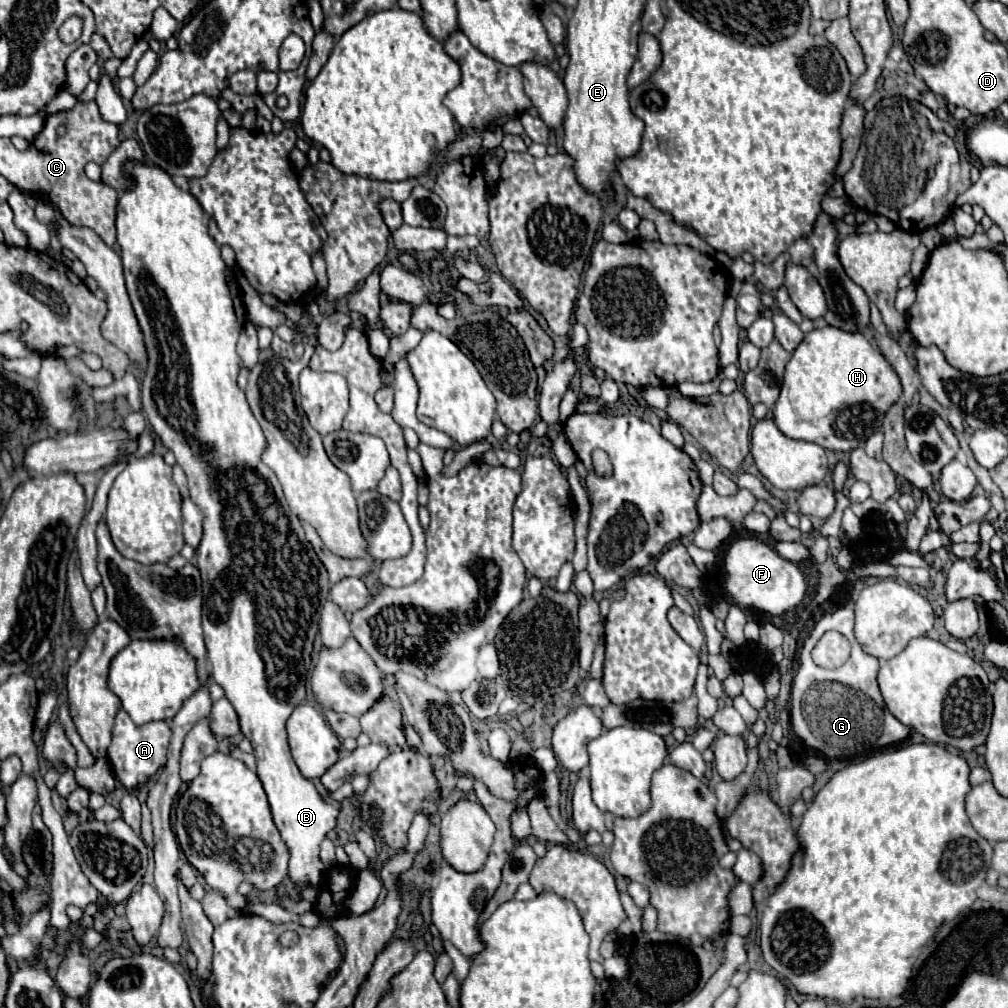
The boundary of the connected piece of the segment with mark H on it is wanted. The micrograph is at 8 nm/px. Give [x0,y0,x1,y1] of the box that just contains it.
[774,327,900,451]

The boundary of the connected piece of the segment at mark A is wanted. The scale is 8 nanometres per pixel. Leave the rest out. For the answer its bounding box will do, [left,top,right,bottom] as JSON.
[106,709,172,789]

